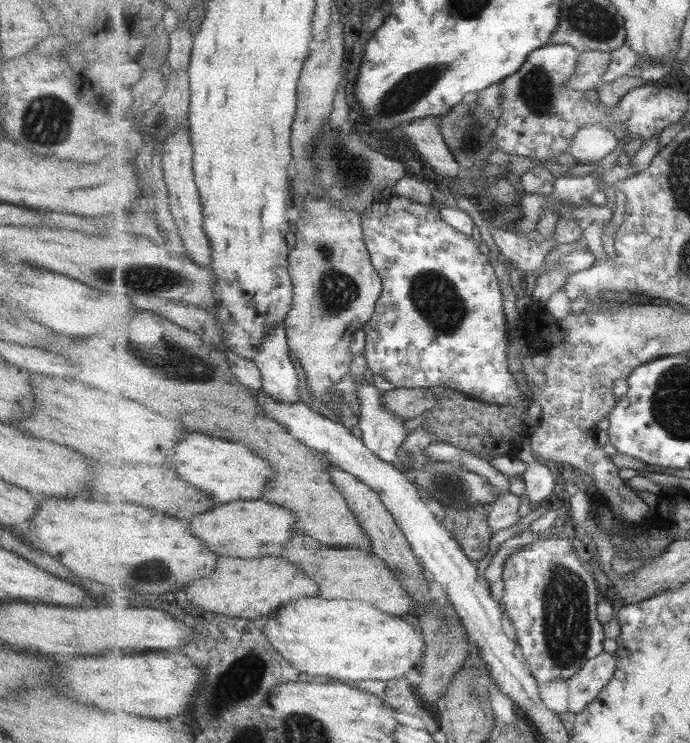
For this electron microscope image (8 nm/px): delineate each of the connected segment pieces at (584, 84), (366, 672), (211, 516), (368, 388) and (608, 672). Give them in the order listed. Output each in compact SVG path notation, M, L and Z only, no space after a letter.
M592 50L580 53L575 75L569 83L566 82L566 87L578 91L596 89L601 78L607 75L611 61L611 52Z
M293 598L265 620L269 642L305 674L339 680L393 680L412 668L420 672L424 637L419 638L410 619L390 615L367 602Z
M240 500L215 506L191 520L191 532L207 544L207 548L221 556L279 556L285 542L295 534L295 516L282 506L259 500Z
M364 381L355 388L359 398L357 426L364 443L381 460L395 463L398 450L408 435L403 417L393 415L383 407L382 393L377 386Z
M603 651L599 656L587 660L584 667L567 681L567 709L575 715L585 712L603 687L609 684L616 670L616 651L613 653Z

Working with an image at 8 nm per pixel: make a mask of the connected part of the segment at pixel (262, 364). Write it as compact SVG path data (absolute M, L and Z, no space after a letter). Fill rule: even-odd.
M282 322L271 330L254 358L264 380L262 390L285 404L300 401L299 374L290 354L289 335Z

